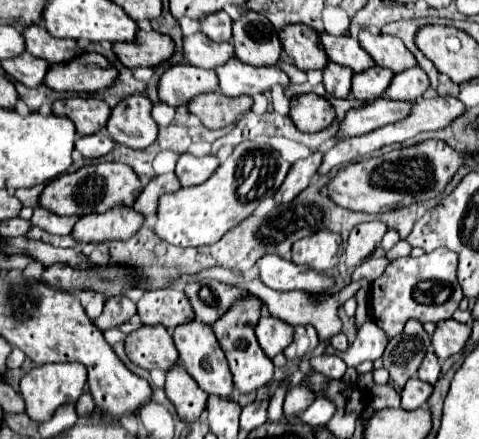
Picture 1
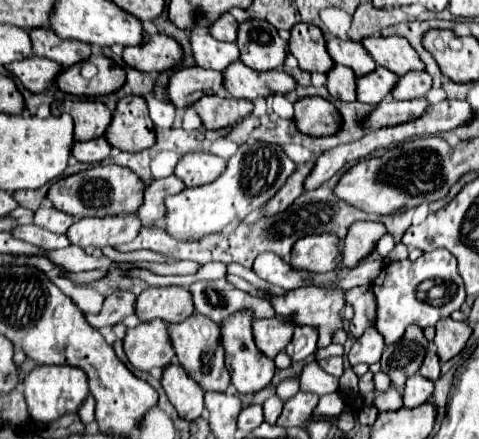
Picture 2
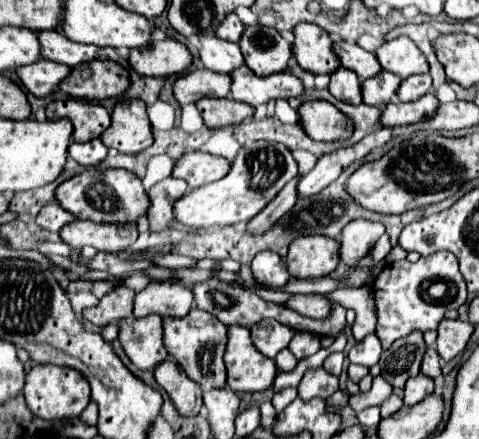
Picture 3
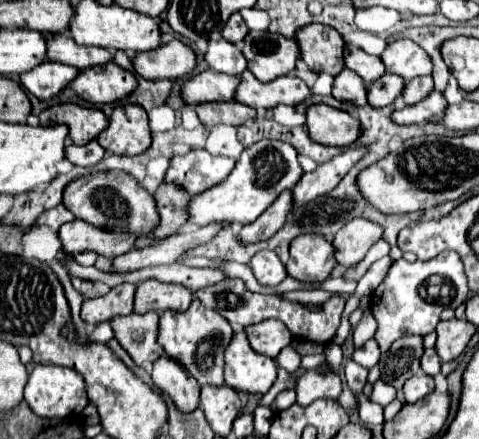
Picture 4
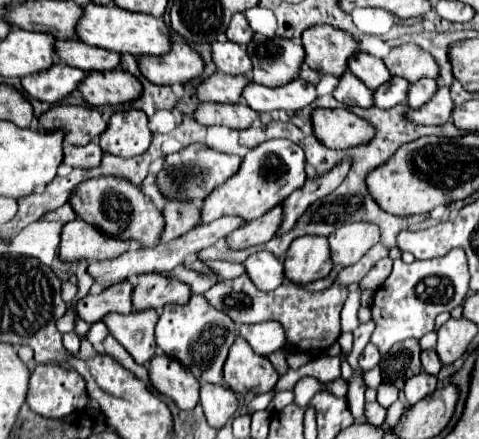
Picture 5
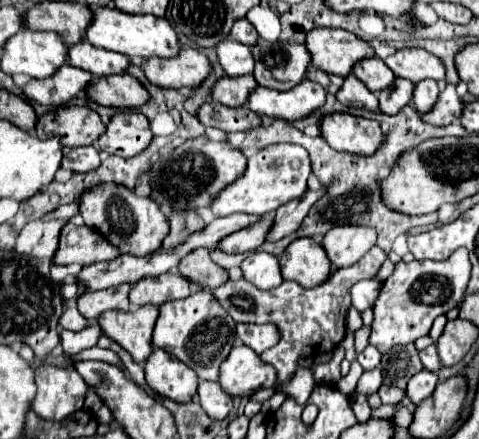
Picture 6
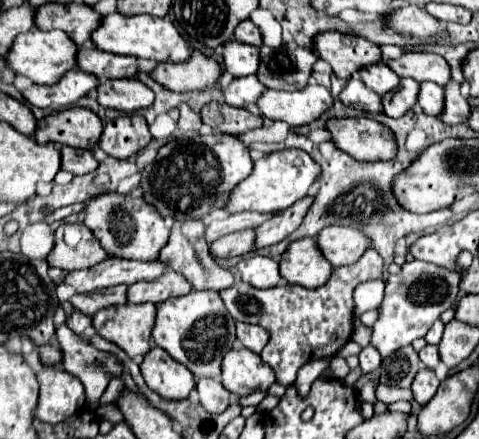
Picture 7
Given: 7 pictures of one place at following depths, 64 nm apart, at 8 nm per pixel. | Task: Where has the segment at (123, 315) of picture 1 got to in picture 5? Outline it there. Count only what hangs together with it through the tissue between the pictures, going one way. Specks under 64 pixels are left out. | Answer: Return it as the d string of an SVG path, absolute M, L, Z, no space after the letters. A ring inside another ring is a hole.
M120 282L120 284L114 284L114 286L106 288L100 294L84 296L82 300L78 300L76 310L78 310L78 316L84 322L92 324L92 322L102 320L110 312L130 314L132 312L130 296L132 296L132 284L130 282Z

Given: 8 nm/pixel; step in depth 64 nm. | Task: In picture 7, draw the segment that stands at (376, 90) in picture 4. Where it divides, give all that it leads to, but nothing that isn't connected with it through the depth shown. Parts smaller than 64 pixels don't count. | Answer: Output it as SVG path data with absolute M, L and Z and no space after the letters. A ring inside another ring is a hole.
M402 80L400 88L396 92L390 92L388 96L382 96L382 100L384 100L384 114L390 116L390 118L404 116L418 102L418 92L420 92L420 82L416 82L416 80Z

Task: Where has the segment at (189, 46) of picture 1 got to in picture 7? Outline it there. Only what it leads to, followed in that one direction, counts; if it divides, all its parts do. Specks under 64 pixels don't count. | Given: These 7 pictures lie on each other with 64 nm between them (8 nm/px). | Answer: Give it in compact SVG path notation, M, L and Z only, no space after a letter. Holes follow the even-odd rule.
M232 40L230 44L224 44L224 66L238 78L256 74L260 68L260 50Z

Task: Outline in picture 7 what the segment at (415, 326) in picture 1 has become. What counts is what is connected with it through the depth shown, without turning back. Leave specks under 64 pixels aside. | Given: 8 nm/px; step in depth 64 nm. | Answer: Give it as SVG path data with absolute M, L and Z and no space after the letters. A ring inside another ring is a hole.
M412 346L400 348L400 352L394 352L392 356L382 360L380 366L380 382L386 386L400 386L410 388L412 380L420 368L418 354Z

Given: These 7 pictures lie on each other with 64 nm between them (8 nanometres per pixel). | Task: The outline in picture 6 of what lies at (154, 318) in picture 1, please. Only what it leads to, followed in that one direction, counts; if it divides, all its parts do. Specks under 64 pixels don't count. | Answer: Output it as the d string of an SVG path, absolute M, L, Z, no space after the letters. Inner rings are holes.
M168 272L160 274L158 278L138 280L130 290L130 304L134 308L144 304L160 306L166 300L186 298L188 294L190 294L190 282L176 272Z

